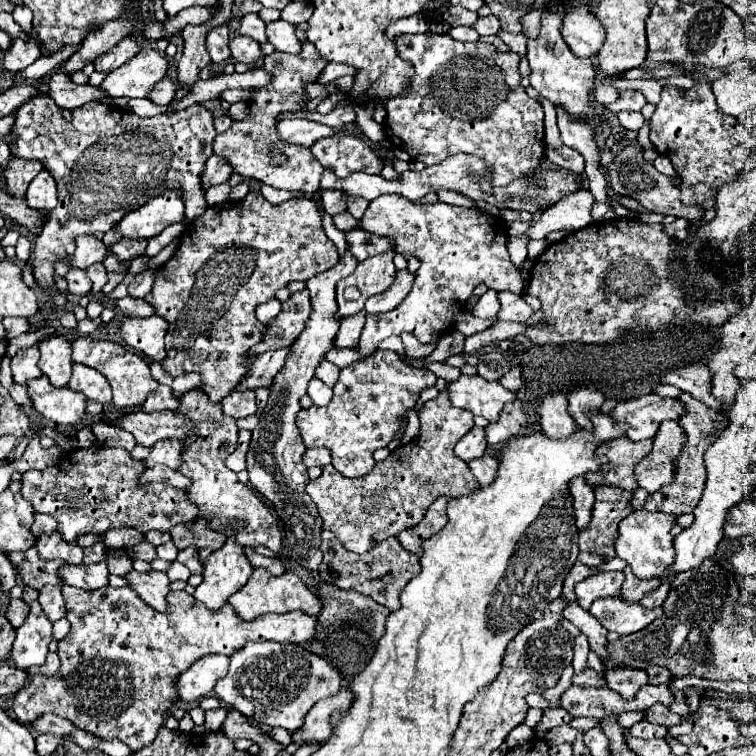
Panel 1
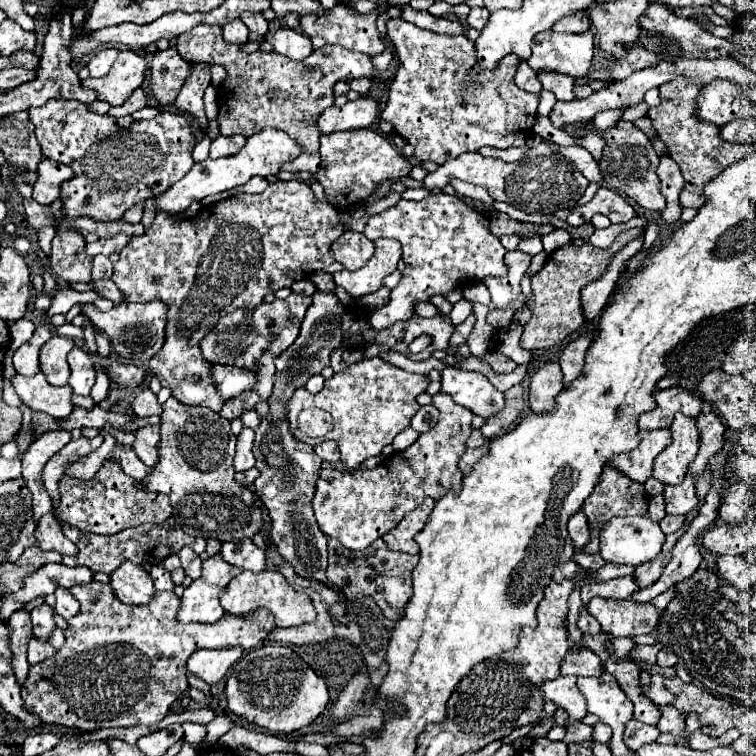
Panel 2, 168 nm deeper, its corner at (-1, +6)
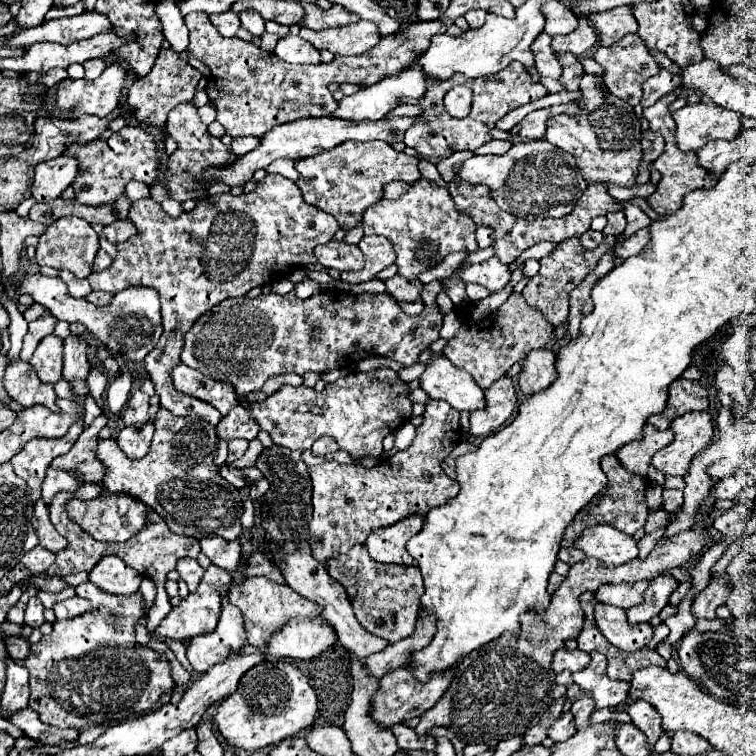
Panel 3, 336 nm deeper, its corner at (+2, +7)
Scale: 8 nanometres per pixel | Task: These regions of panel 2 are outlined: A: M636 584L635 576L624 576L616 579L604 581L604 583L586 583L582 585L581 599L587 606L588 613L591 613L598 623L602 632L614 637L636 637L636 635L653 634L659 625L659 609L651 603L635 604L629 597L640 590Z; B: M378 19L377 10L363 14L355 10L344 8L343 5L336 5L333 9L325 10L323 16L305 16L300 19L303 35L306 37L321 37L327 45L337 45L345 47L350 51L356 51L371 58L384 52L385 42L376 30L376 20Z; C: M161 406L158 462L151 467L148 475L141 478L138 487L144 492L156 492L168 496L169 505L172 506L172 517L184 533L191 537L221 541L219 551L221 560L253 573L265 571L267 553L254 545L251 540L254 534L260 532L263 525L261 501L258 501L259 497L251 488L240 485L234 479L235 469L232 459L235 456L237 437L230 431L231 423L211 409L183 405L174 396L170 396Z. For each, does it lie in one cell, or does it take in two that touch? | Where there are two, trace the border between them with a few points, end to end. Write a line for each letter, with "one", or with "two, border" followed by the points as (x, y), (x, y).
A: two, border (628, 599), (605, 599), (595, 596), (587, 605)
B: one
C: two, border (250, 538), (227, 540), (222, 543)

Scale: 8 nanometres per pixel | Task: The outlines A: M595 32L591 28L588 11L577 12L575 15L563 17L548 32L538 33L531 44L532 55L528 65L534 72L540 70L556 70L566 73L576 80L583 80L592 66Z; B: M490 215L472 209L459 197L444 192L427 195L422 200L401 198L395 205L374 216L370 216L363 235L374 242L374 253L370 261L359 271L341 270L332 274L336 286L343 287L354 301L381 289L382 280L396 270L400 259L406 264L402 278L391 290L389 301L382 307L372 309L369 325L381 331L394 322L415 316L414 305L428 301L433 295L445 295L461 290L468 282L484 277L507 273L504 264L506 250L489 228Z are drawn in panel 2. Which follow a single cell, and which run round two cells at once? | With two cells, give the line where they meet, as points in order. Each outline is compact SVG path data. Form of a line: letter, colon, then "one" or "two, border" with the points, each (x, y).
A: two, border (591, 29), (577, 33), (552, 30)
B: two, border (373, 241), (377, 237), (395, 238), (400, 243), (402, 257)

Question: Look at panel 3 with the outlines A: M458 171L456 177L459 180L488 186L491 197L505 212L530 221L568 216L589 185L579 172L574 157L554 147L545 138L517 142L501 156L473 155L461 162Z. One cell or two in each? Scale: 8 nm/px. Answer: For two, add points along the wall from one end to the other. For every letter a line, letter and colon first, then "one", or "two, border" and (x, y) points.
A: one

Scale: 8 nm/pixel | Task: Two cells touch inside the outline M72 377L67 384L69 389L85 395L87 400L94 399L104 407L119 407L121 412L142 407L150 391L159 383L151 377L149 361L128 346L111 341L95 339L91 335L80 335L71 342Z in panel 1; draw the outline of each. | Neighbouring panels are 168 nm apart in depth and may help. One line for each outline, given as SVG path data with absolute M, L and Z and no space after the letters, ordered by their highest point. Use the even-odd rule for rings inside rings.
M80 335L71 342L71 360L73 364L87 365L105 375L112 390L111 407L123 409L121 412L130 411L142 407L147 400L150 391L155 390L159 383L151 377L149 361L128 346L118 345L111 341L95 339L91 335Z
M72 365L72 377L67 387L85 395L87 400L94 399L106 408L111 407L112 390L110 383L100 371L87 367L87 365Z

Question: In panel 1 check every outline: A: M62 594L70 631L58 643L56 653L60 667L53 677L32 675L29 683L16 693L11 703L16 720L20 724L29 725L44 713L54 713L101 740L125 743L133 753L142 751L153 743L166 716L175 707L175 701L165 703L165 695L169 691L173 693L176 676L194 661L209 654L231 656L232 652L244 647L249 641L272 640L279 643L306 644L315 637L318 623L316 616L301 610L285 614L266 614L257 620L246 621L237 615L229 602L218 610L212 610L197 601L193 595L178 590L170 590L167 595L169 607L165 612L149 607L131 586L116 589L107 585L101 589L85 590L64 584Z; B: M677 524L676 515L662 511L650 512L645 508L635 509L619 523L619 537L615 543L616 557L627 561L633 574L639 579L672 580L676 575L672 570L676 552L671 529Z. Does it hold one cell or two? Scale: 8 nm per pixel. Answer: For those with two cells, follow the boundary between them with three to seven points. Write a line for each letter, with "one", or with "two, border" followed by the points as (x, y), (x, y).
A: one
B: one

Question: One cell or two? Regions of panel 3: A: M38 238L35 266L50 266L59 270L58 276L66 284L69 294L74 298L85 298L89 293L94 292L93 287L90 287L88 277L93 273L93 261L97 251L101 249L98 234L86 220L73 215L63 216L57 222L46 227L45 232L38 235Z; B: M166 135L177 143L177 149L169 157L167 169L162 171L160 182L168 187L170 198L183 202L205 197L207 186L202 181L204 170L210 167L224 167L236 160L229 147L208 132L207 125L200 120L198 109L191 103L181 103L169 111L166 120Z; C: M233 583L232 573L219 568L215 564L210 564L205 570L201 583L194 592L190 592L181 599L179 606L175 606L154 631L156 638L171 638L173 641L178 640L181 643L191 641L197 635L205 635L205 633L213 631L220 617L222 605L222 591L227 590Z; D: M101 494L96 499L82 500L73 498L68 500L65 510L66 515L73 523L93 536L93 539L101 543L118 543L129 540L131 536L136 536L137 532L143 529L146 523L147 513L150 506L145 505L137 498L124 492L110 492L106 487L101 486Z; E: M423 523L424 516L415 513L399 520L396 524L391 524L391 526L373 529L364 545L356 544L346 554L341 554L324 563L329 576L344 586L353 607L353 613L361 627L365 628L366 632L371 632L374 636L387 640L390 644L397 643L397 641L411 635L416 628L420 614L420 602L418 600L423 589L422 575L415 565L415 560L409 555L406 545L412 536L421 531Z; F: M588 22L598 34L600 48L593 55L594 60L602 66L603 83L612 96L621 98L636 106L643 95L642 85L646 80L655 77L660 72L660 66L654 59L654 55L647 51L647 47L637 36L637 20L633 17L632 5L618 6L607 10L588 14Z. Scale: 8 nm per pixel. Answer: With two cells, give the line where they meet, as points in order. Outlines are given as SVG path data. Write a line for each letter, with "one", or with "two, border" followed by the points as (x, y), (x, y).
A: two, border (60, 271), (66, 269), (79, 278), (87, 278)
B: one
C: one
D: one
E: two, border (364, 544), (368, 553), (378, 562), (414, 564)
F: two, border (636, 33), (625, 34), (610, 45), (600, 46)

